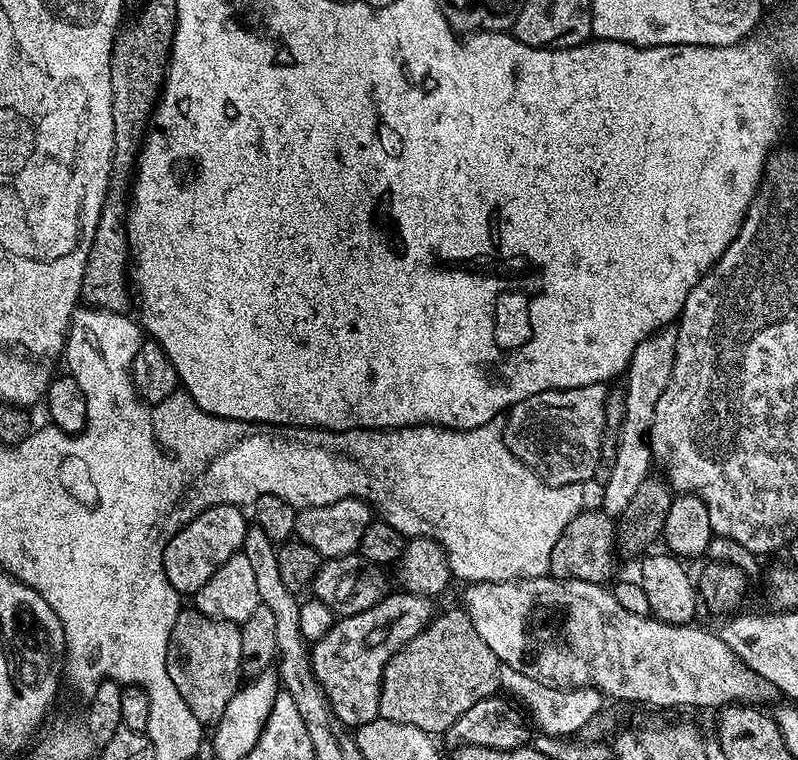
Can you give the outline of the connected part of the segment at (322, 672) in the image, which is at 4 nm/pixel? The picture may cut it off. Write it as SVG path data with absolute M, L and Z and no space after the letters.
M403 590L393 591L382 602L362 614L341 616L322 639L311 645L312 669L340 721L349 729L377 719L380 715L380 683L384 667L406 642L410 642L432 621L433 601Z

